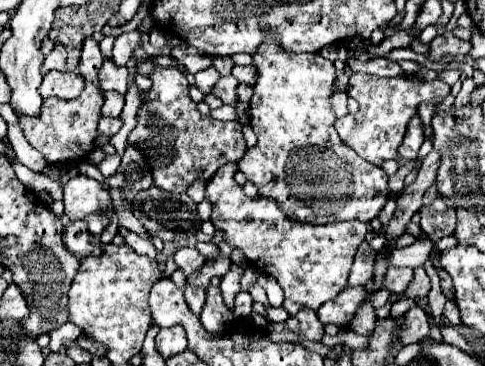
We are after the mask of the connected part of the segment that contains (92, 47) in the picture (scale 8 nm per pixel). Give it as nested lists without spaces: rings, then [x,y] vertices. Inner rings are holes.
[[[92,36],[84,38],[84,44],[82,44],[82,58],[80,58],[78,70],[80,70],[80,74],[84,76],[86,82],[98,84],[98,70],[100,70],[102,62],[104,62],[104,58],[102,58],[102,54],[100,54],[98,42],[96,42]]]

